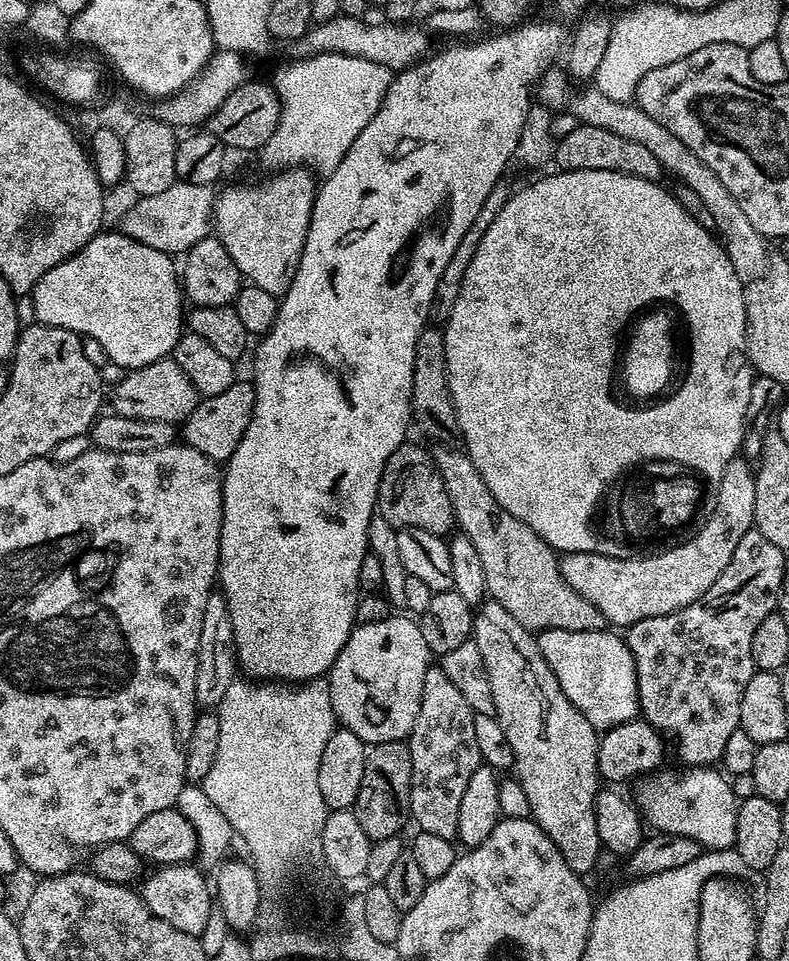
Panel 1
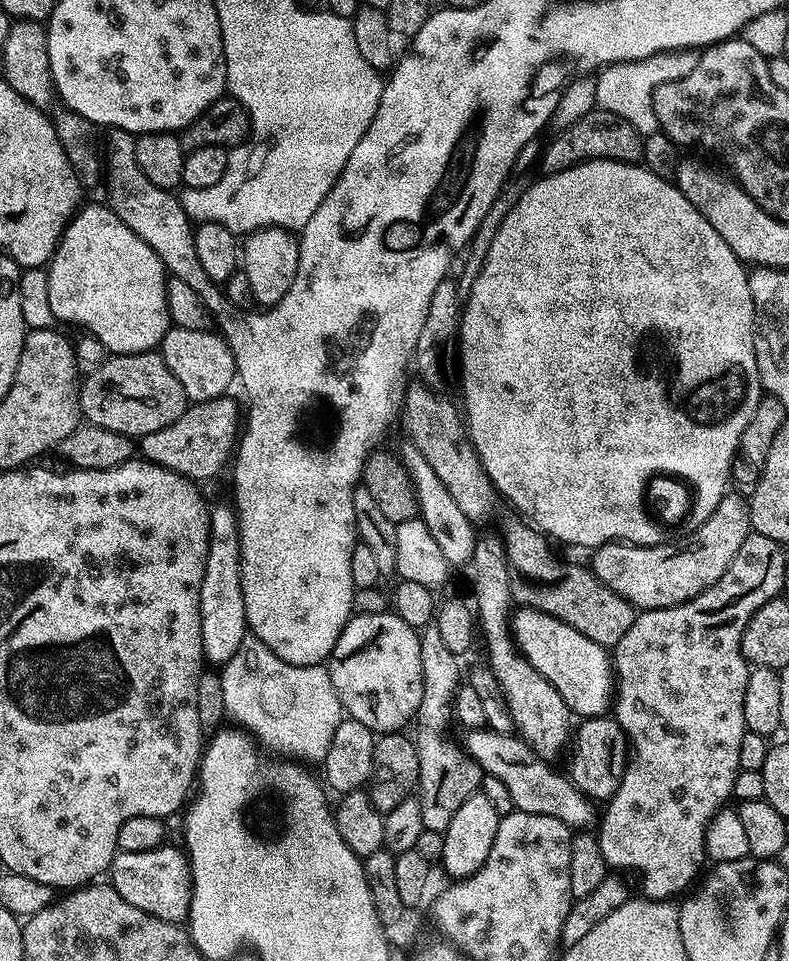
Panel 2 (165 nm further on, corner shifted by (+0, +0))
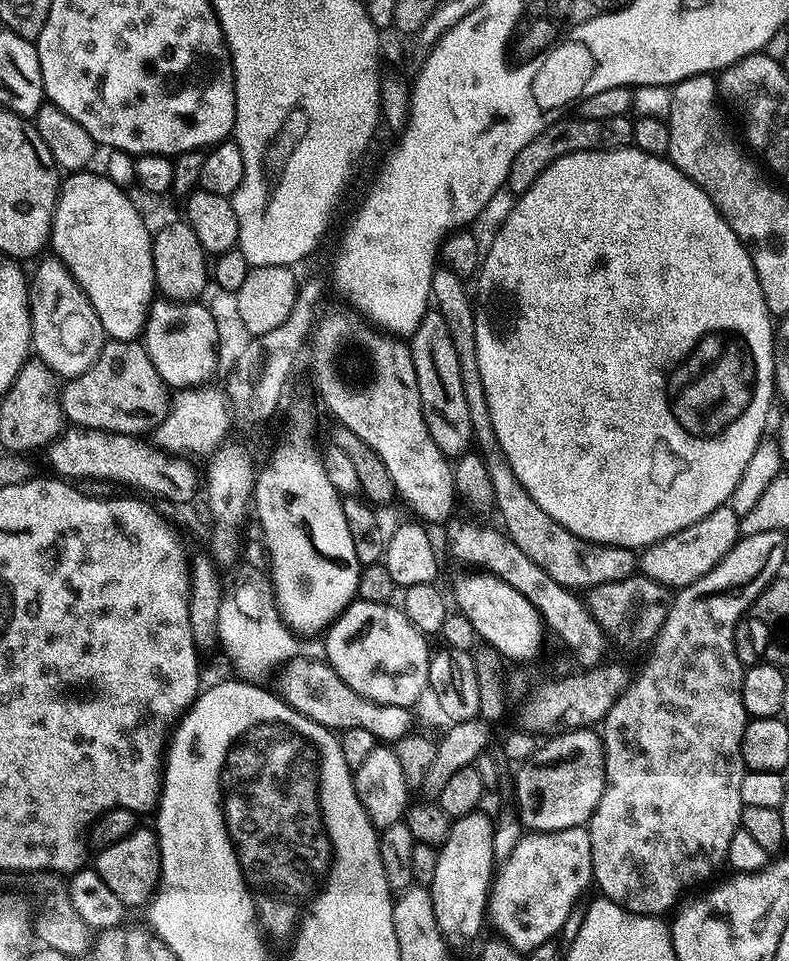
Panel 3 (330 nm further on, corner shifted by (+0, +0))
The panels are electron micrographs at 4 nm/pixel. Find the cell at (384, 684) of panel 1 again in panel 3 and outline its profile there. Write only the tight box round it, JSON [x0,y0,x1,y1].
[324,599,430,709]

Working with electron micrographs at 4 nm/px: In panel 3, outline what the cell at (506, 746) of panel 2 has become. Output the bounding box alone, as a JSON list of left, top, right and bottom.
[279,658,412,742]

